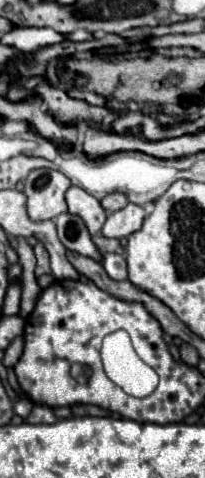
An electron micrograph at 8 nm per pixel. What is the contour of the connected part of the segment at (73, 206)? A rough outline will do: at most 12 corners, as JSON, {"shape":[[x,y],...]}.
{"shape":[[69,187],[69,213],[83,219],[91,235],[101,231],[107,213],[93,195]]}

